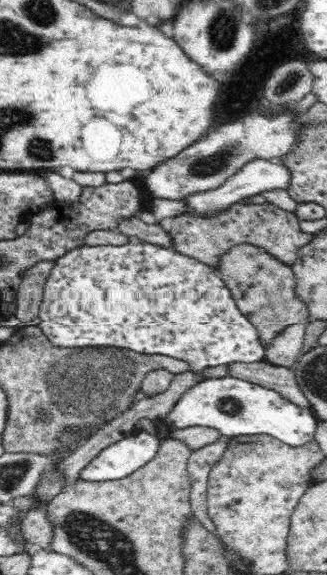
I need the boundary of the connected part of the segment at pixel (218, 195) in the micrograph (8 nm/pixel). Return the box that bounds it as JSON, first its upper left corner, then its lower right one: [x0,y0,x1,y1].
[180,158,290,219]

